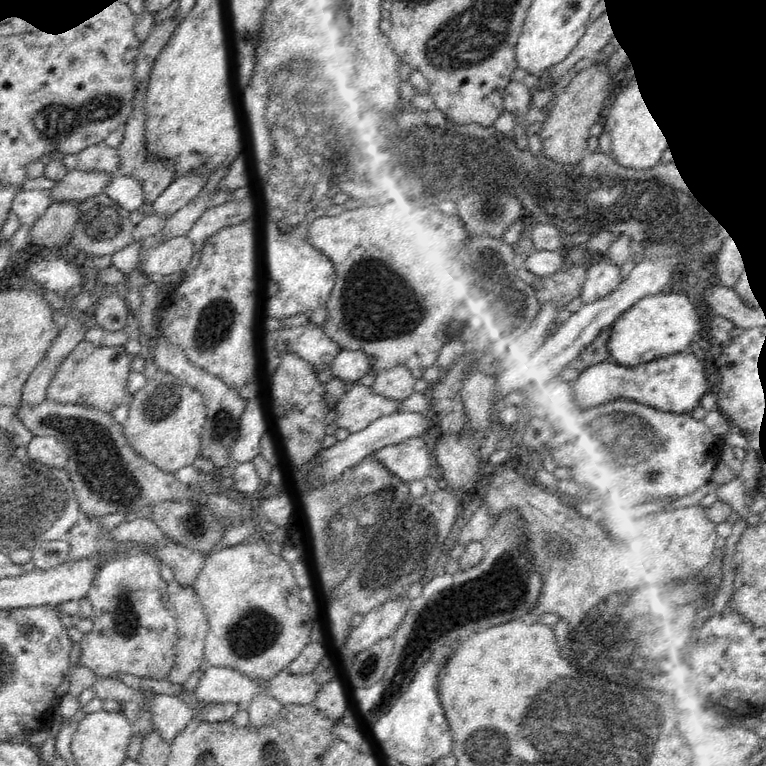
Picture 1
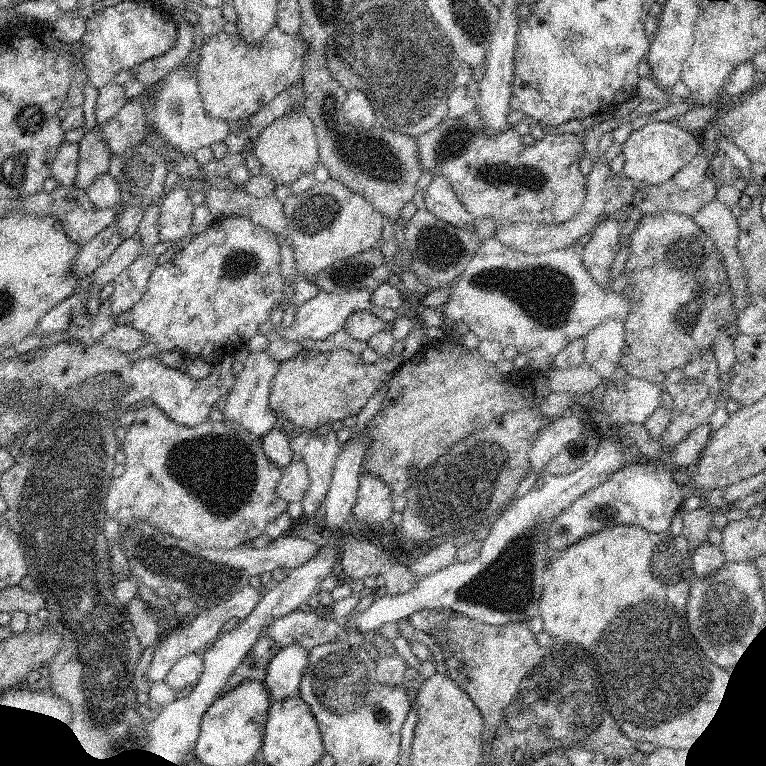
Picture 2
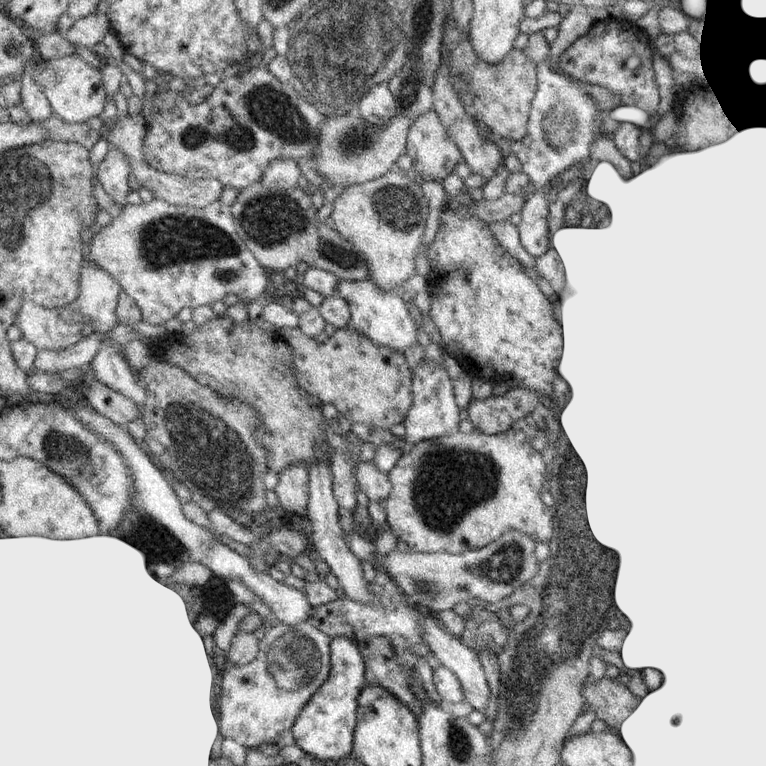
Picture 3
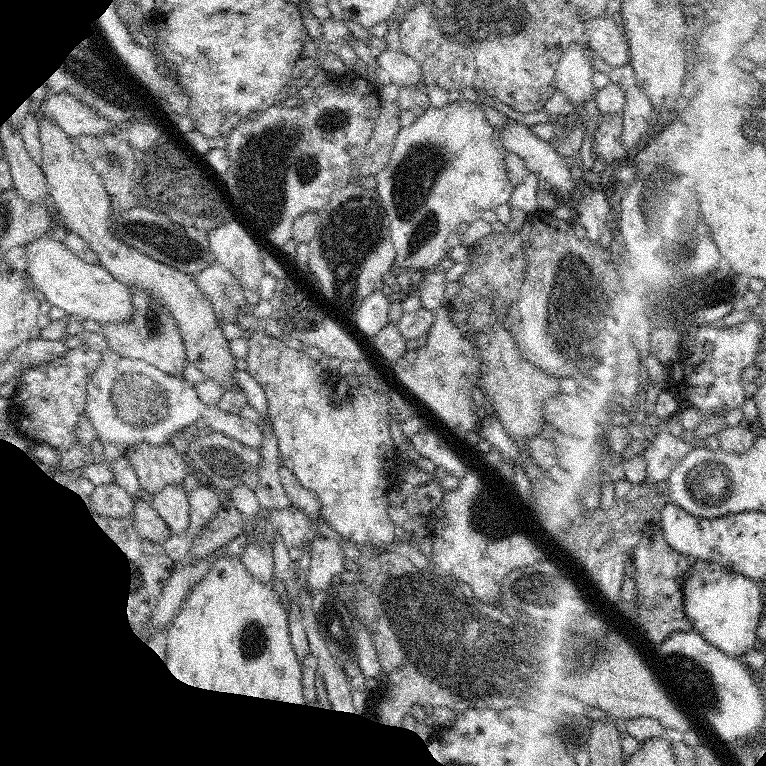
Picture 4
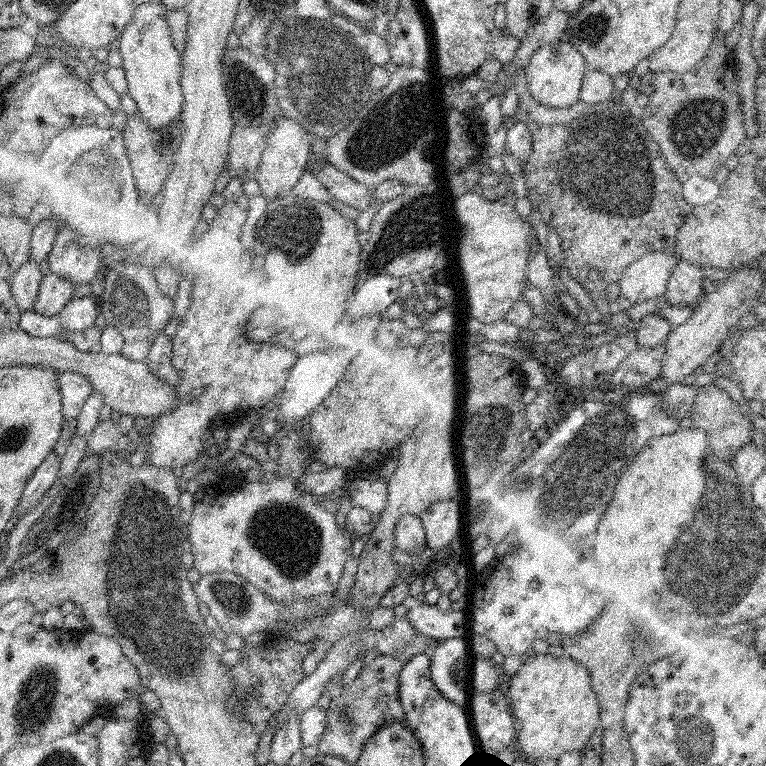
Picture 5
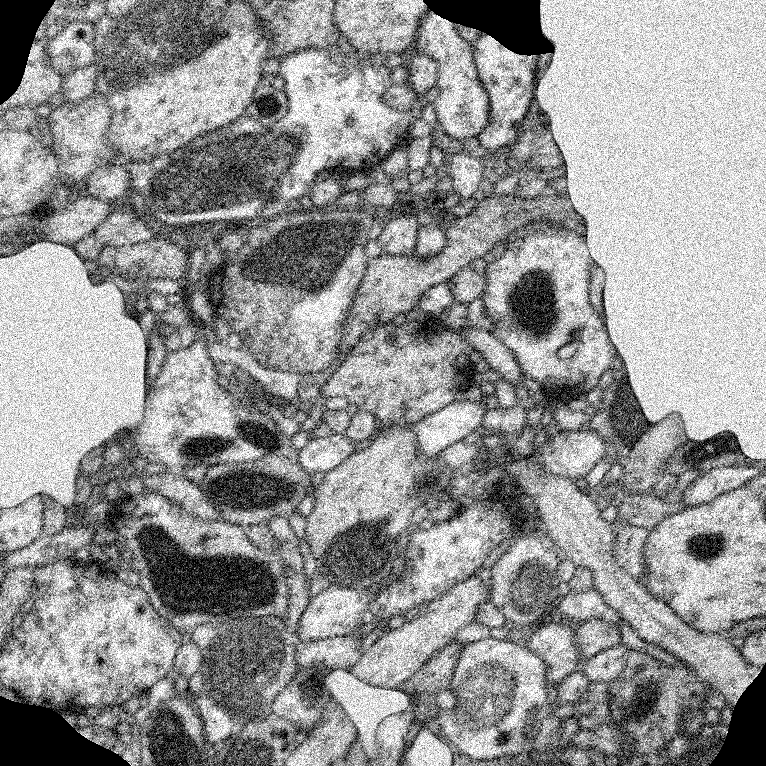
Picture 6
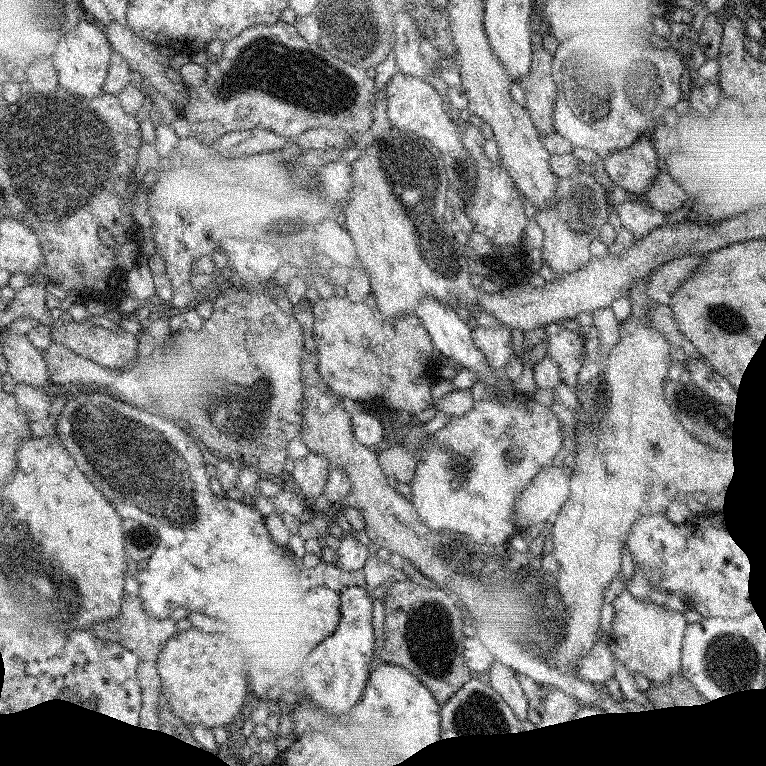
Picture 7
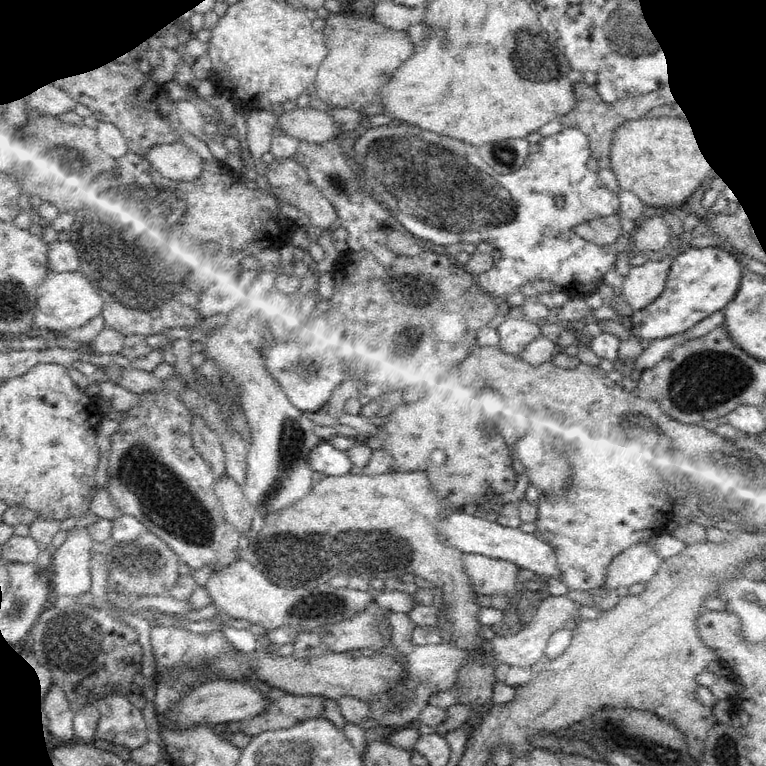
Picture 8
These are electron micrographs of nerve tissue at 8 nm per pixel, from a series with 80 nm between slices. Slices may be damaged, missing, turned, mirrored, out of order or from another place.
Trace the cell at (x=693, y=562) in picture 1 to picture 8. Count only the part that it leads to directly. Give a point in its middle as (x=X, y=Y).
(x=663, y=159)

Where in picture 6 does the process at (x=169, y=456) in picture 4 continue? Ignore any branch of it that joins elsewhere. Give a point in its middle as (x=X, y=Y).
(x=553, y=642)

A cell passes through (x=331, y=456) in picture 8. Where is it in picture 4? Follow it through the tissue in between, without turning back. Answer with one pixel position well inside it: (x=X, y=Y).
(x=374, y=313)

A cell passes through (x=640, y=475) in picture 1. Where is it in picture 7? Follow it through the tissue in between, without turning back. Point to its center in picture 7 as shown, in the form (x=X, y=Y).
(x=315, y=616)

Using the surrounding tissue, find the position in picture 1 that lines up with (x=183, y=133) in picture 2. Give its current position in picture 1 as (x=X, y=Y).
(x=74, y=273)

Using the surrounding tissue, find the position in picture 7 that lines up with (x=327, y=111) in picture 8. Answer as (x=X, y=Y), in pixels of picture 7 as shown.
(x=28, y=397)

